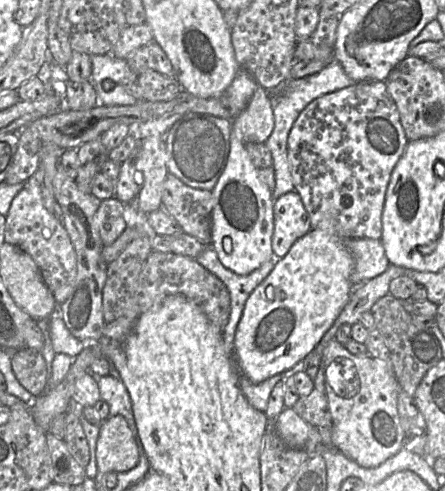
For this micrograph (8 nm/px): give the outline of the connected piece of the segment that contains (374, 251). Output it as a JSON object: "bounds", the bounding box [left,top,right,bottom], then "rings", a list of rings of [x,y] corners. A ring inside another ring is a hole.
{"bounds":[347,238,390,287],"rings":[[[347,238],[347,247],[354,259],[353,287],[381,275],[390,265],[380,239]]]}

